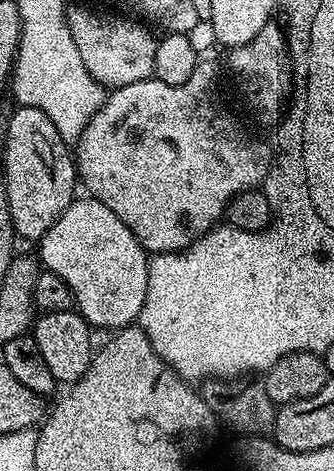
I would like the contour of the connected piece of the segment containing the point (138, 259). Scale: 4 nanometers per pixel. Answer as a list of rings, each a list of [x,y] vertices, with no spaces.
[[[89,195],[79,196],[52,223],[39,245],[41,264],[70,286],[77,312],[95,330],[117,331],[141,318],[151,262],[136,235],[104,203]]]

